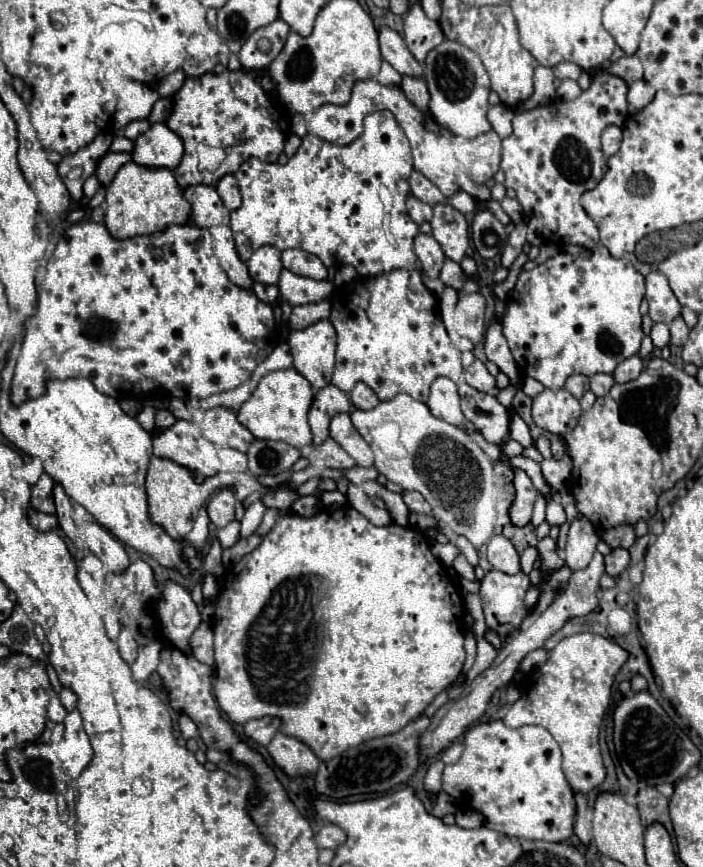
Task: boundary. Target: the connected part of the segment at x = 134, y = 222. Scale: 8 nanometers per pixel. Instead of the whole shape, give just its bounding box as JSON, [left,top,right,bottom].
[106,162,190,238]

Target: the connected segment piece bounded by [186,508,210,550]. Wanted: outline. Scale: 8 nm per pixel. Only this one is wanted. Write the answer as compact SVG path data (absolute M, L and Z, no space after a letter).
M200 508L200 514L198 514L198 518L196 518L196 522L194 522L194 528L192 528L192 532L186 536L186 540L188 542L192 542L198 550L206 544L206 540L208 540L208 524L210 524L210 520L208 520L208 514L206 514L206 508Z

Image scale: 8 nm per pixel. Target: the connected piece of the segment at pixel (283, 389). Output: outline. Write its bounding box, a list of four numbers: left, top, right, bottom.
[236,368,314,448]

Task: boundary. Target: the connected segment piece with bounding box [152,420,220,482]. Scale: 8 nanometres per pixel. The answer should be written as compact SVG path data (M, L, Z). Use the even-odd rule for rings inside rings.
M176 420L174 426L170 426L162 434L154 434L152 440L154 440L154 456L172 460L172 462L188 468L196 482L204 482L206 478L218 474L218 464L220 464L218 450L216 450L216 446L212 442L208 442L202 436L202 432L200 432L200 428L196 424L190 424L188 420Z

